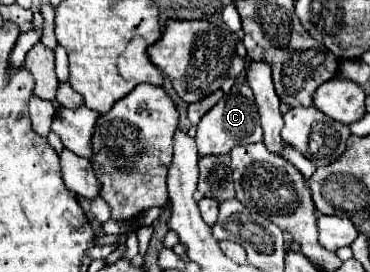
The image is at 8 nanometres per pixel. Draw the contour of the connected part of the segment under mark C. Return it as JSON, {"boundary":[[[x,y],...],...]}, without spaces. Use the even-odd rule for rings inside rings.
{"boundary":[[[244,81],[240,85],[234,85],[198,123],[196,133],[196,145],[198,155],[224,155],[234,145],[248,145],[262,141],[262,127],[258,119],[258,107],[254,103],[254,95],[250,91],[250,85]]]}

